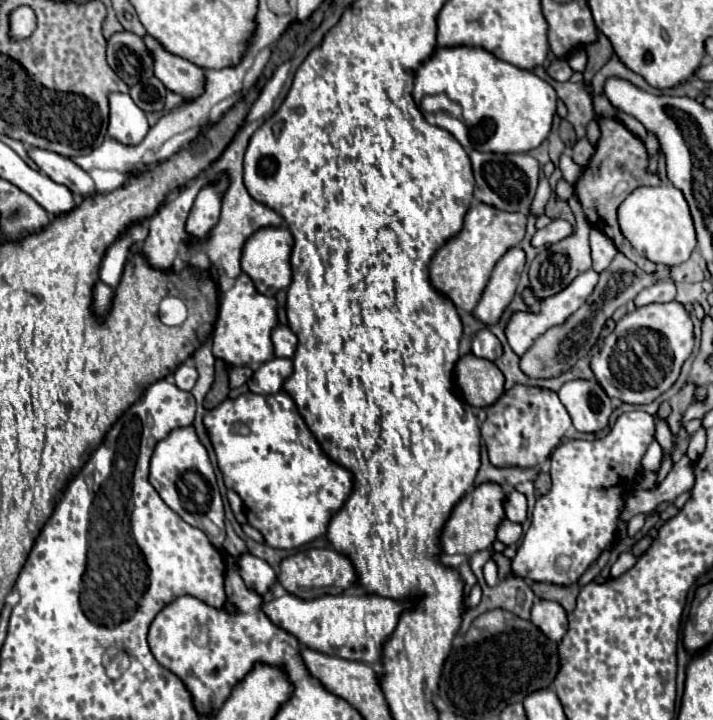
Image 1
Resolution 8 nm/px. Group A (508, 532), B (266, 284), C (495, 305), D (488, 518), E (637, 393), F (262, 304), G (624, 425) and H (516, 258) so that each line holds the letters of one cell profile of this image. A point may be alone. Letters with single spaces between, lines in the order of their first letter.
A
B
C H
D
E
F
G

